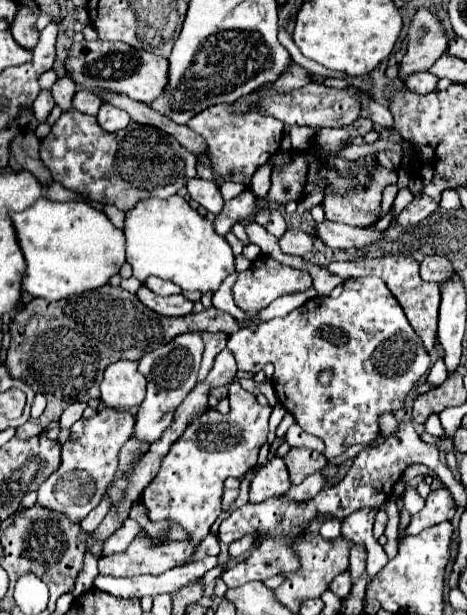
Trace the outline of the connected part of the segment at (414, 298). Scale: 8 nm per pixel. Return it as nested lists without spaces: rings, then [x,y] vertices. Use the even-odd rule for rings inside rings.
[[[385,255],[377,259],[357,259],[357,261],[347,261],[347,263],[331,263],[329,269],[333,273],[339,273],[343,279],[351,277],[363,277],[363,275],[375,275],[385,281],[389,291],[397,297],[399,305],[405,311],[405,317],[409,319],[411,327],[415,333],[421,337],[423,347],[427,351],[435,349],[435,335],[437,335],[437,315],[439,315],[439,285],[427,283],[419,277],[419,263],[411,257],[395,257],[395,255]]]

